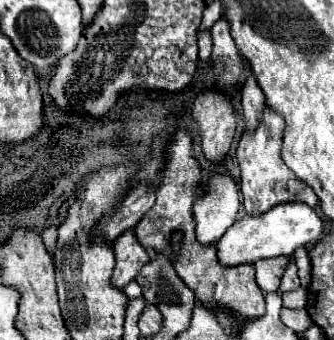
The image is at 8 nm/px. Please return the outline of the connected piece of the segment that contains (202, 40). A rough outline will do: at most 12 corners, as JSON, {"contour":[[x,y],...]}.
{"contour":[[210,33],[198,35],[200,63],[206,63],[212,53]]}

